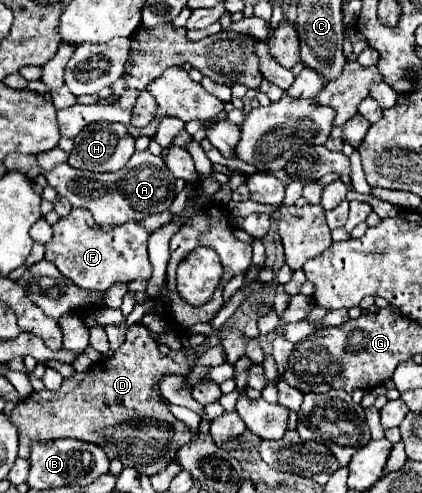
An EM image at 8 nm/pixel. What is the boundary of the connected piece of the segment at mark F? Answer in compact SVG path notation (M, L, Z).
M72 209L70 215L62 217L54 227L54 235L52 239L46 243L46 261L54 263L62 275L66 275L74 285L82 287L82 289L98 289L98 291L106 291L112 283L130 283L134 279L150 279L150 261L148 261L148 237L150 233L146 229L142 229L138 223L130 221L124 225L118 225L114 229L102 229L94 223L94 219L90 217L90 213L86 213L86 209Z

